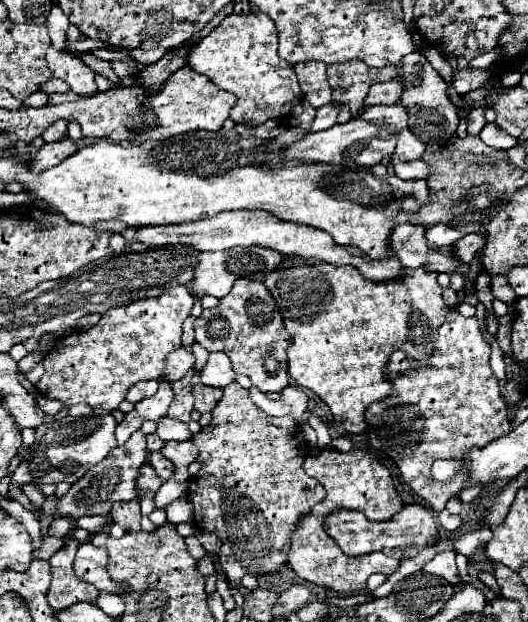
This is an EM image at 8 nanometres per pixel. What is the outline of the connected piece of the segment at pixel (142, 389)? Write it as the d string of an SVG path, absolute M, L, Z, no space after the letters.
M150 380L150 382L136 382L136 386L132 386L132 388L128 390L126 400L132 402L132 404L136 404L136 402L140 402L140 400L152 396L156 390L158 390L158 382L156 382L156 380Z

